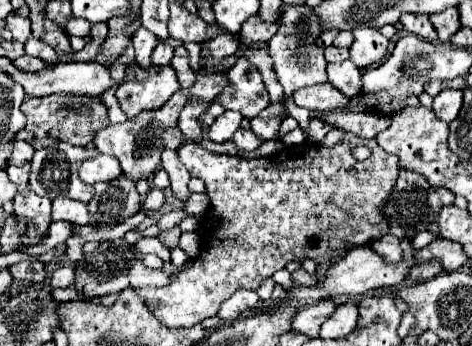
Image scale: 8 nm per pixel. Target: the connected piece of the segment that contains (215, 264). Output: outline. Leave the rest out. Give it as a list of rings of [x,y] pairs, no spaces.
[[[350,139],[334,147],[298,145],[260,159],[236,159],[206,151],[198,143],[184,143],[178,149],[180,161],[186,165],[192,177],[204,181],[206,195],[210,197],[210,209],[202,219],[202,227],[198,229],[202,237],[202,251],[188,269],[170,275],[168,285],[138,287],[134,291],[140,293],[152,315],[168,329],[192,327],[208,317],[216,317],[220,305],[238,289],[258,291],[262,281],[284,269],[290,261],[314,259],[320,267],[330,267],[340,261],[342,251],[374,243],[388,233],[380,207],[388,199],[400,167],[398,159],[384,153],[374,139],[364,139],[360,143],[368,145],[372,151],[366,161],[356,161],[352,157],[350,149],[358,145],[358,141]]]

